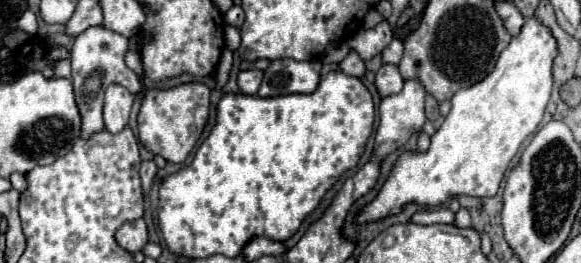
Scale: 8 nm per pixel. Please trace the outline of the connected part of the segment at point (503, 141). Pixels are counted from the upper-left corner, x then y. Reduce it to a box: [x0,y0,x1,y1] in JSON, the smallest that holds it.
[353,18,557,226]

